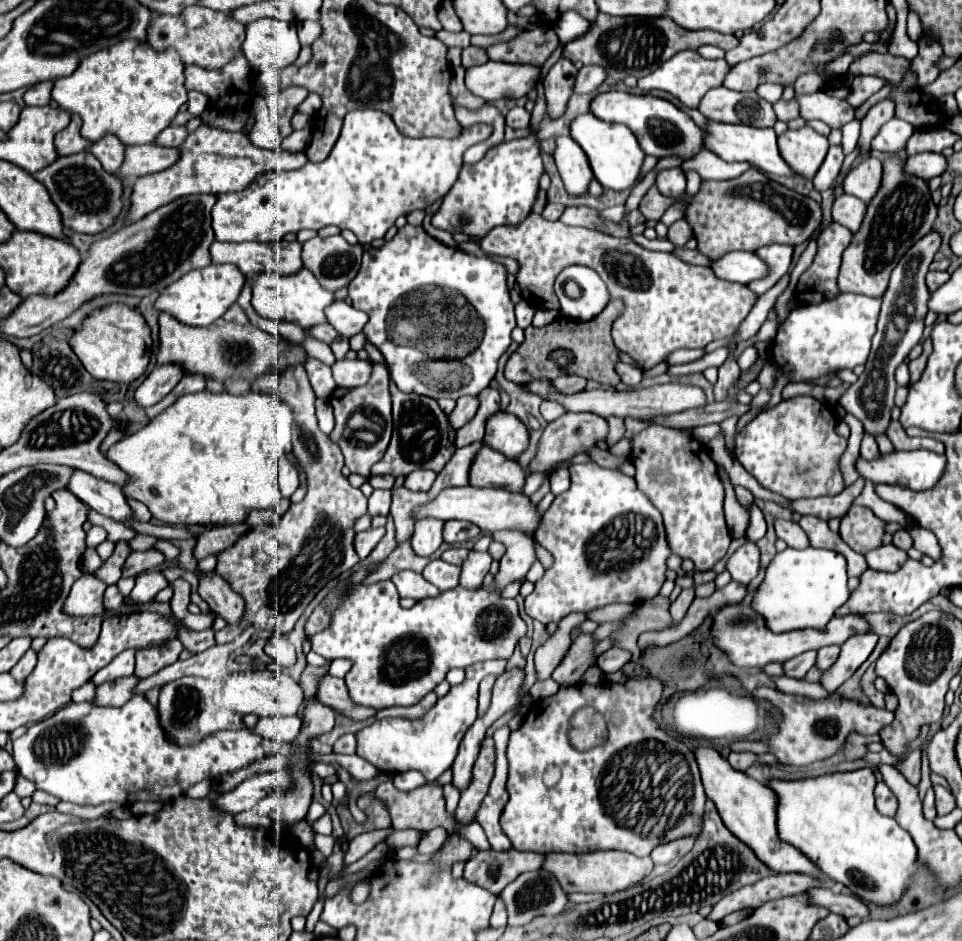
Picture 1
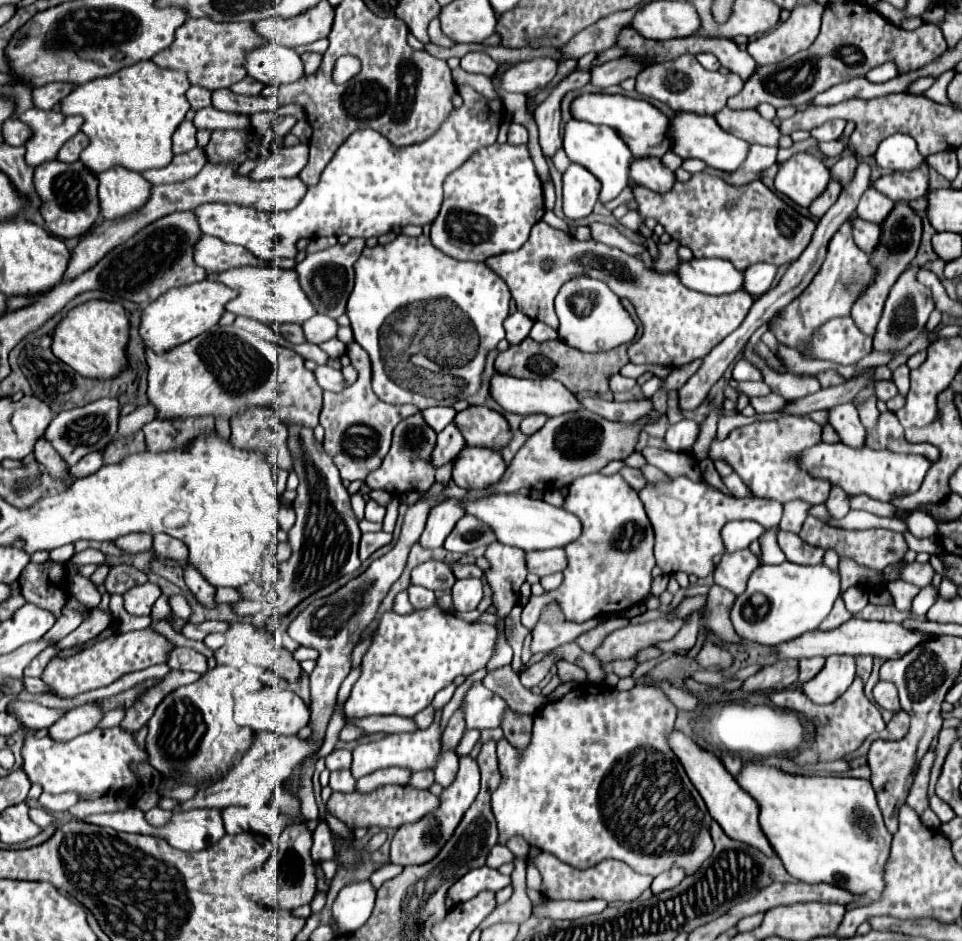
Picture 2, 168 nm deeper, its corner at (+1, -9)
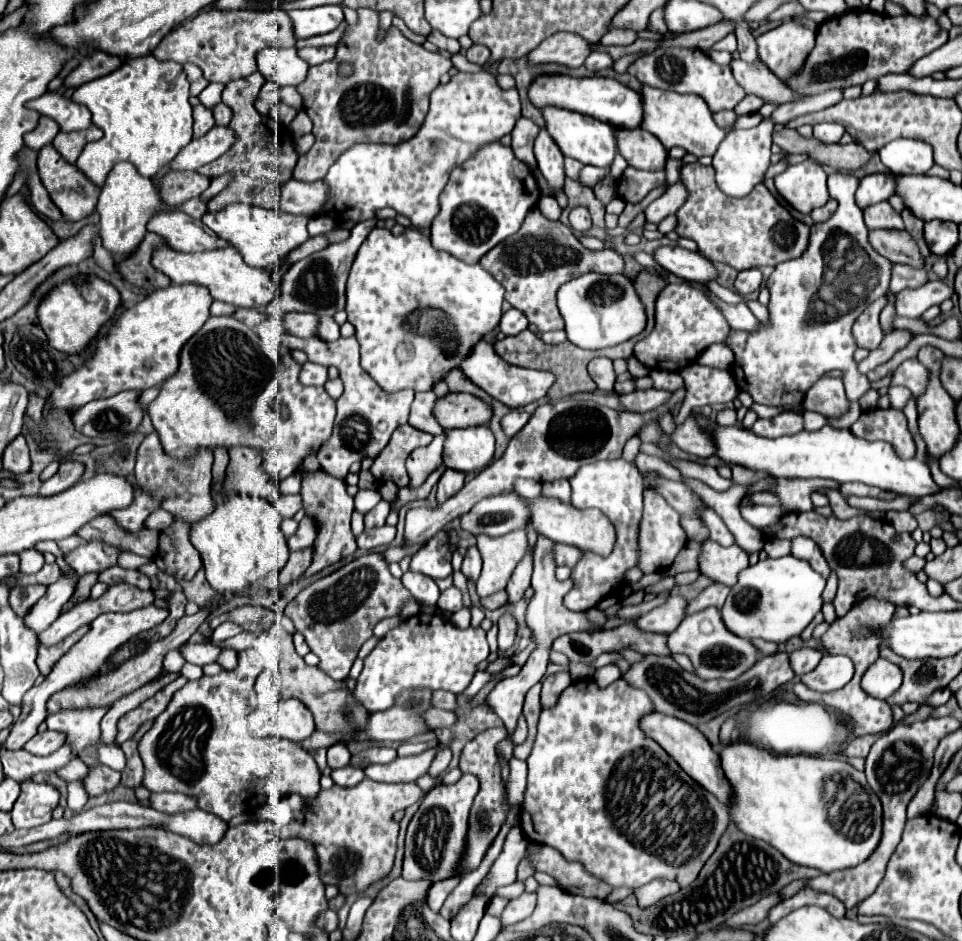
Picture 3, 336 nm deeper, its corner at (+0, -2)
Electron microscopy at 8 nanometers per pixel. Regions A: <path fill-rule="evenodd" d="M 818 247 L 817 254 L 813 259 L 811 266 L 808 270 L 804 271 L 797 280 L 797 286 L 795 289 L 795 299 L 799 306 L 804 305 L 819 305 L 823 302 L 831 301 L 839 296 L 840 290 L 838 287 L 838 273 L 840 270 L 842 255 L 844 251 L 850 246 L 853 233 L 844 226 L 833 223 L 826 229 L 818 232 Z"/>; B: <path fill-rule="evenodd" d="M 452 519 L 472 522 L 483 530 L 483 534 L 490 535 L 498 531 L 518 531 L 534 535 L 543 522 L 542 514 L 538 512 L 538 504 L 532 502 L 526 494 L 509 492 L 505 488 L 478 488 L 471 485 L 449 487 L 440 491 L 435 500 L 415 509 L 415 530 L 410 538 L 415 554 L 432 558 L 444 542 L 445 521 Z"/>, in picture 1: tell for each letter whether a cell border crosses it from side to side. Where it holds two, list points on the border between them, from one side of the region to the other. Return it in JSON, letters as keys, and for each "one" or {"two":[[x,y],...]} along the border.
{"A":"one","B":{"two":[[416,521],[427,516],[438,517],[444,521]]}}

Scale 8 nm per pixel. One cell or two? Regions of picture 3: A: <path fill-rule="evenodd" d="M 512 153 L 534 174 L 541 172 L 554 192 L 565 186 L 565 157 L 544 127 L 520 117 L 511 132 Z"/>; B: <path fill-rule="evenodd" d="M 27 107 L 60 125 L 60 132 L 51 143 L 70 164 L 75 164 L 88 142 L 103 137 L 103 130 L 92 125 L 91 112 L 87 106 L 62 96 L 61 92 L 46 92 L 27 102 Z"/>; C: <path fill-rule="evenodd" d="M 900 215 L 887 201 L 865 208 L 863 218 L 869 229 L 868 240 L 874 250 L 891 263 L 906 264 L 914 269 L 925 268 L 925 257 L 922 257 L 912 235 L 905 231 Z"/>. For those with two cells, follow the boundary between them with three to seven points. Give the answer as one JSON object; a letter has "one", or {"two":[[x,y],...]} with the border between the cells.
{"A":{"two":[[541,126],[532,149],[537,170]]},"B":{"two":[[91,125],[84,129],[67,132],[60,131]]},"C":{"two":[[869,229],[897,228],[904,231]]}}

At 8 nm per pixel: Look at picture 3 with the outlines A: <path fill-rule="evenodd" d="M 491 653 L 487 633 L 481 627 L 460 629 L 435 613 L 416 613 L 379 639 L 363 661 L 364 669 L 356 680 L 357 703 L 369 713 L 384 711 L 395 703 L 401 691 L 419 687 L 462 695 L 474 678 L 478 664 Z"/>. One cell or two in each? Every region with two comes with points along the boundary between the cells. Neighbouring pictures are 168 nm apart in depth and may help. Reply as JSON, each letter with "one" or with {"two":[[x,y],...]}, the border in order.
{"A":"one"}

